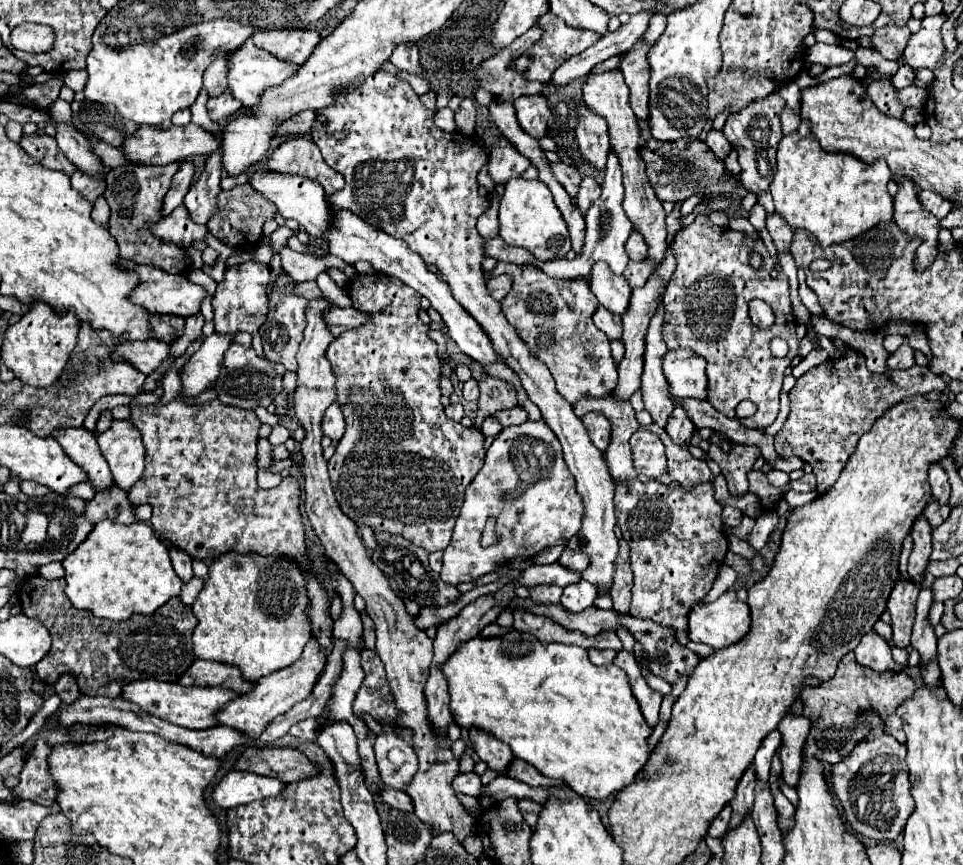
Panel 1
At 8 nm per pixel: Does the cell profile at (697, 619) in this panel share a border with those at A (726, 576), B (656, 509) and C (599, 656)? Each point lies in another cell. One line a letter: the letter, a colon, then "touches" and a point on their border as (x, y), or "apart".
A: touches (717, 597)
B: touches (687, 619)
C: apart

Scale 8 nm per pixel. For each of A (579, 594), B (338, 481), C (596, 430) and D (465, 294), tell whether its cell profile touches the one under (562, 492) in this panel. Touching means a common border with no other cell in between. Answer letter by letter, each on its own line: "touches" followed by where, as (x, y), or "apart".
A: apart
B: touches (463, 499)
C: apart
D: touches (570, 473)

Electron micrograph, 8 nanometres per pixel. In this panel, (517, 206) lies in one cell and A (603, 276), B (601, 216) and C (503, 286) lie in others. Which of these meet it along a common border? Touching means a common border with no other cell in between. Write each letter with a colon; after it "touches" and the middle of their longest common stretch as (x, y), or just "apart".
A: apart
B: touches (553, 259)
C: apart

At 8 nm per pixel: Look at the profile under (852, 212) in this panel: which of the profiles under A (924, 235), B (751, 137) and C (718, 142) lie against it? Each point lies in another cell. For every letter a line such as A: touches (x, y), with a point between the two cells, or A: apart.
A: touches (893, 209)
B: touches (775, 162)
C: apart

